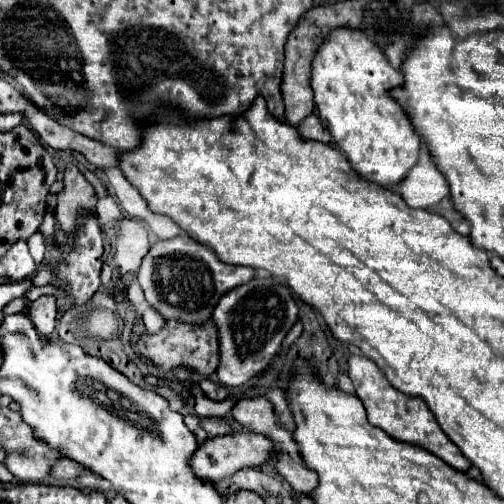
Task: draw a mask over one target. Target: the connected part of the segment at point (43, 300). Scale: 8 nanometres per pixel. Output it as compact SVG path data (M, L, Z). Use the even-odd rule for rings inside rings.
M40 296L38 300L34 300L34 304L30 308L30 316L32 316L34 326L38 328L40 336L48 338L56 326L56 298Z

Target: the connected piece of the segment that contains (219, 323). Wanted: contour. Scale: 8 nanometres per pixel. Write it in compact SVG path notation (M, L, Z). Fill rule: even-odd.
M252 278L248 284L226 292L212 314L220 336L220 366L216 370L220 384L240 386L252 376L260 374L268 366L272 356L280 350L280 344L296 318L298 306L292 298L290 288L282 284L280 278Z

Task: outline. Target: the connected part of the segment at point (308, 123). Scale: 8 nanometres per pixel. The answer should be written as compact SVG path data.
M310 114L306 120L302 120L298 124L298 130L300 130L302 138L306 138L306 140L318 140L318 142L324 142L324 144L330 142L328 130L320 124L320 120L314 114Z

